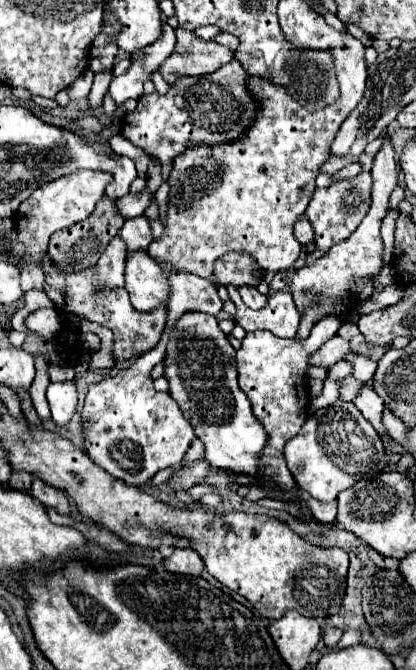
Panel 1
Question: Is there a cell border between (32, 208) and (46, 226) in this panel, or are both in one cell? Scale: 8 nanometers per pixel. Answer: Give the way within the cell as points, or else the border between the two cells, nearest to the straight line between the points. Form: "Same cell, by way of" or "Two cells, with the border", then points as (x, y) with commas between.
Same cell, by way of (39, 217)

